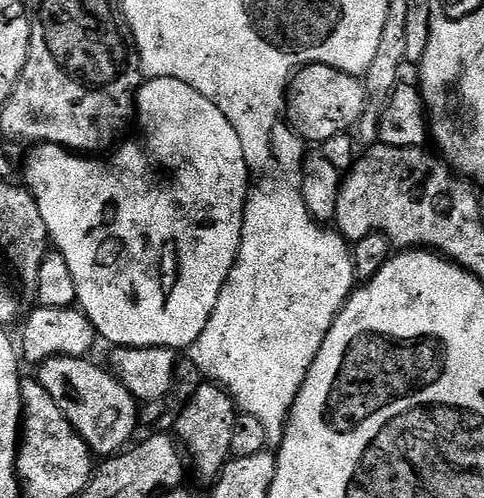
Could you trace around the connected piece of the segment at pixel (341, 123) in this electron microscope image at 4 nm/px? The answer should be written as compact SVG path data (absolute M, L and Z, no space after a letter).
M310 63L307 67L300 67L291 77L291 86L287 89L286 120L291 124L294 134L299 135L311 145L322 145L329 141L329 137L348 134L351 126L363 115L363 110L369 106L369 98L364 80L358 75L350 75L341 69L333 69L329 65Z

